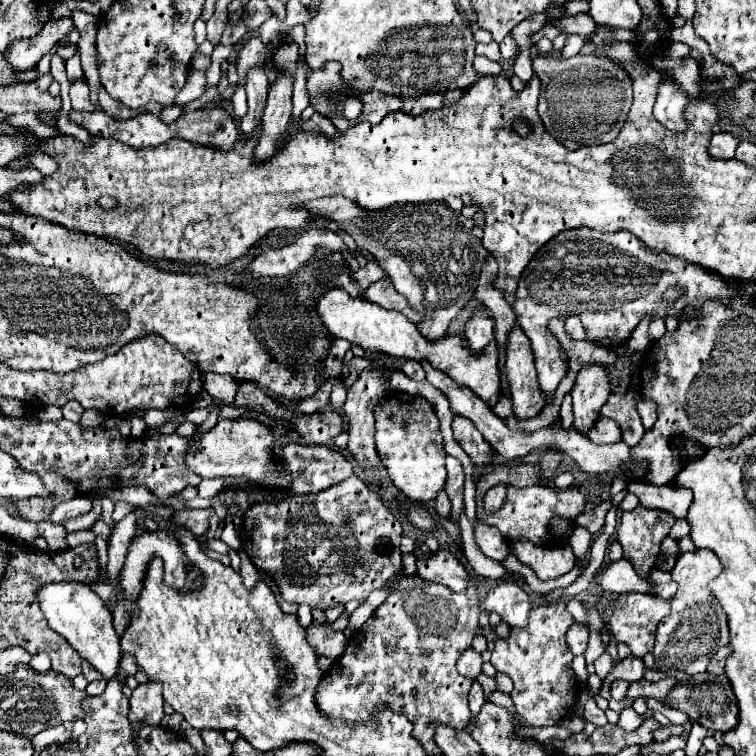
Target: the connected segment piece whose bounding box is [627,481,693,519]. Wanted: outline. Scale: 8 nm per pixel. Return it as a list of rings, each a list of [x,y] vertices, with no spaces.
[[[629,481],[627,491],[639,497],[639,503],[649,509],[661,509],[673,513],[673,517],[685,517],[685,509],[689,509],[693,501],[693,493],[687,489],[673,489],[671,485],[655,487],[655,485],[641,485],[641,481]]]

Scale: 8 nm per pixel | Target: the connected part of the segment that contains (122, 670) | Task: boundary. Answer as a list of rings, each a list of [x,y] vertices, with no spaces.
[[[123,654],[117,677],[121,683],[125,683],[127,677],[136,674],[138,670],[139,667],[137,667],[134,657],[131,657],[131,655]]]

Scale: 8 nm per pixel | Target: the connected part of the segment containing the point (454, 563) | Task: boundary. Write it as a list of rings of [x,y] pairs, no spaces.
[[[439,549],[429,557],[417,559],[417,575],[453,591],[465,591],[469,585],[465,565],[447,549]]]

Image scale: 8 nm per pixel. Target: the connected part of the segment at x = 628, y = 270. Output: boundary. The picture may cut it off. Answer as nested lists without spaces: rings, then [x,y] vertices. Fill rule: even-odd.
[[[577,227],[561,231],[535,253],[521,275],[513,311],[523,333],[531,341],[539,387],[545,401],[551,403],[567,367],[561,361],[559,351],[551,349],[551,331],[547,329],[549,319],[577,315],[591,341],[611,347],[627,341],[645,315],[665,317],[671,313],[681,317],[687,305],[699,307],[707,297],[721,297],[727,301],[733,293],[735,289],[717,273],[707,273],[707,269],[697,263],[651,249],[625,229],[609,235],[591,227]],[[671,287],[681,287],[685,293],[673,305],[665,307],[663,295]]]

